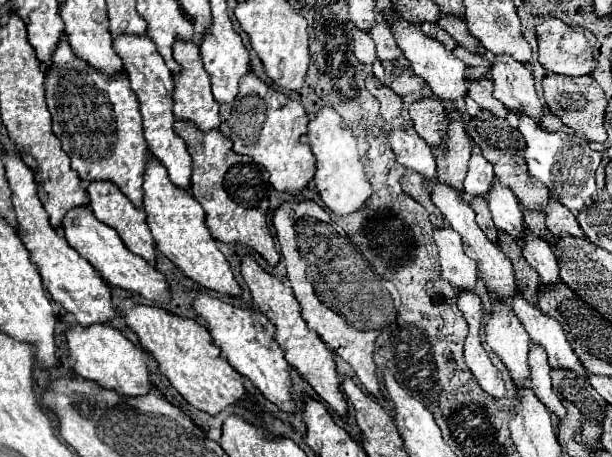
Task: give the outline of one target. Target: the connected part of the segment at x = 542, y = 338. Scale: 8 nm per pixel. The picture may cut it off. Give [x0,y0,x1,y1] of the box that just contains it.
[514,296,590,376]

